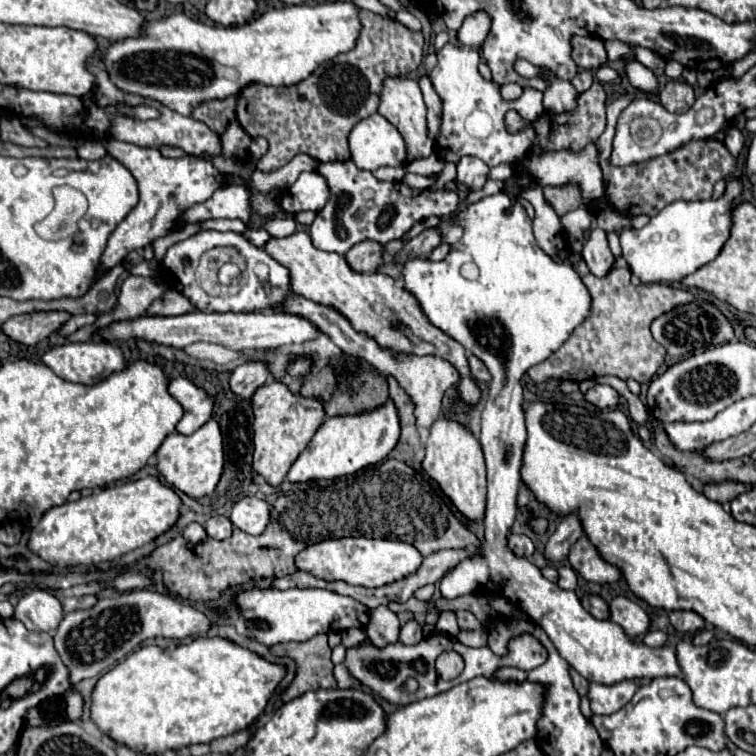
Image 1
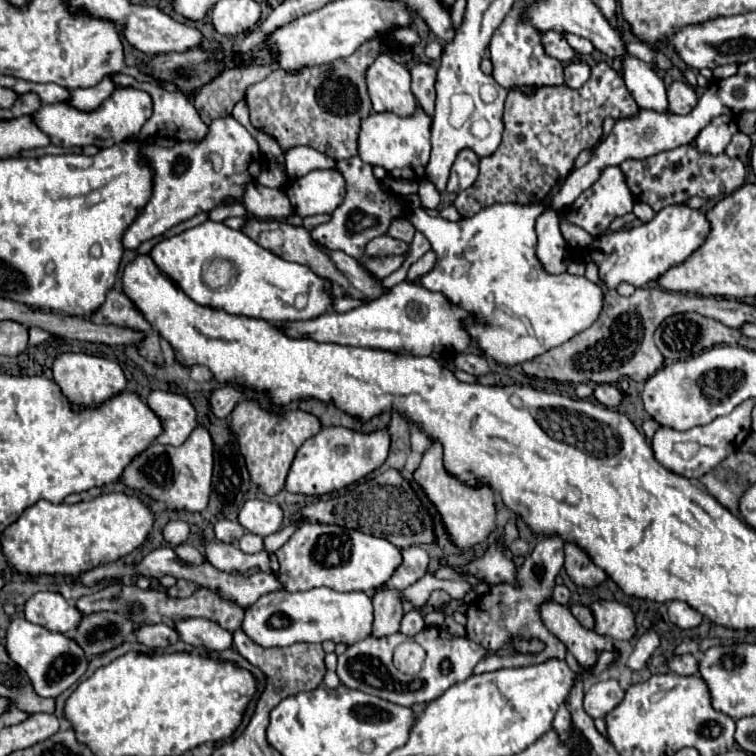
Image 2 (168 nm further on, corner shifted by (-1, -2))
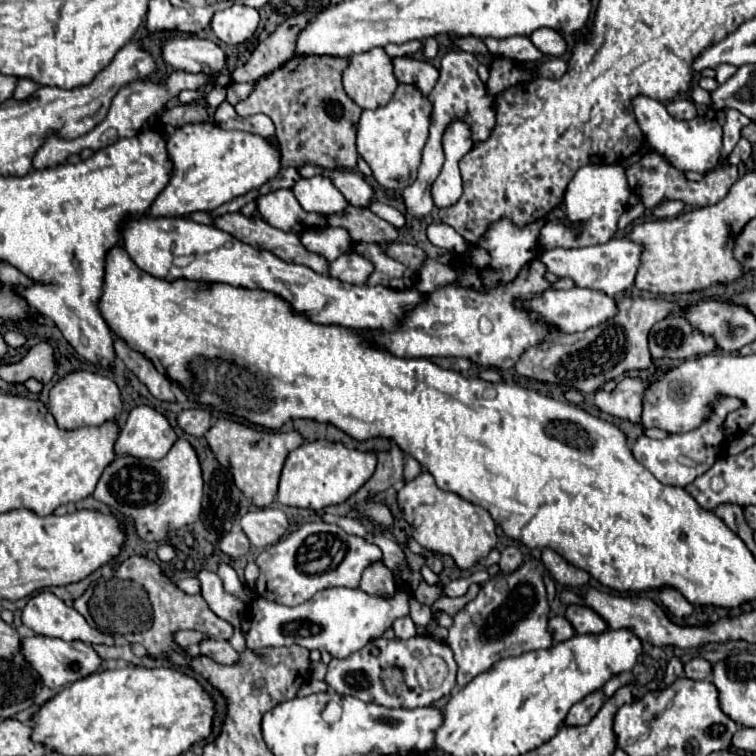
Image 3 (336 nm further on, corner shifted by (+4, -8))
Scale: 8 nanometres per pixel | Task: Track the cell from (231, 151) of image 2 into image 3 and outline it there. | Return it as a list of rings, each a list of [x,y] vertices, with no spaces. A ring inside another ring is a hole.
[[[212,121],[198,125],[184,125],[176,129],[176,133],[166,141],[166,149],[172,161],[170,181],[156,197],[156,201],[150,205],[146,213],[150,217],[186,217],[194,211],[212,211],[240,195],[246,195],[252,189],[262,187],[280,169],[280,153],[264,137],[244,131],[224,131]]]

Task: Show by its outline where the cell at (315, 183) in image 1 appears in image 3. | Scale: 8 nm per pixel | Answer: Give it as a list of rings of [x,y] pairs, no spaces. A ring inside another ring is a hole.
[[[316,175],[310,179],[300,179],[292,187],[298,203],[308,213],[320,213],[320,215],[334,215],[340,213],[348,201],[344,195],[332,185],[330,179]]]

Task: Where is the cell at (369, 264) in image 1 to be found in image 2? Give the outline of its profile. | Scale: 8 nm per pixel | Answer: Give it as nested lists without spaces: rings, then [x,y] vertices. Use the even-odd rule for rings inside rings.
[[[381,235],[381,237],[375,237],[367,243],[367,249],[365,249],[365,255],[369,257],[385,257],[385,255],[403,255],[409,251],[409,245],[405,241],[399,241],[399,239],[393,239],[389,235]]]

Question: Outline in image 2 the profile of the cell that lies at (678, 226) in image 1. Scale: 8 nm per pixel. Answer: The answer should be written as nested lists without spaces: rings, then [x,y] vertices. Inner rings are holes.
[[[669,205],[661,209],[649,223],[623,231],[609,231],[597,237],[583,249],[581,255],[585,261],[591,261],[599,267],[599,281],[605,289],[617,289],[619,283],[643,287],[671,269],[671,265],[685,261],[703,243],[707,233],[709,225],[703,211],[691,209],[687,205]]]

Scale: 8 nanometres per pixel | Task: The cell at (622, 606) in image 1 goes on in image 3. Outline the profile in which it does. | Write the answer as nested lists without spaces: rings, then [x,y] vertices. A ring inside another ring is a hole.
[[[570,605],[566,609],[566,617],[580,635],[600,635],[608,631],[608,623],[586,605]]]

